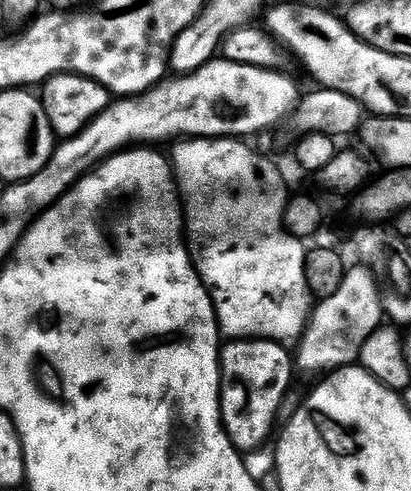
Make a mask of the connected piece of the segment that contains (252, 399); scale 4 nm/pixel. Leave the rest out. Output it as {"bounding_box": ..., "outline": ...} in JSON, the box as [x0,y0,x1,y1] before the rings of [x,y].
{"bounding_box":[221,339,295,455],"outline":[[[233,339],[221,349],[221,421],[242,454],[249,455],[273,433],[281,400],[295,374],[294,358],[285,349],[284,344],[260,339]]]}

